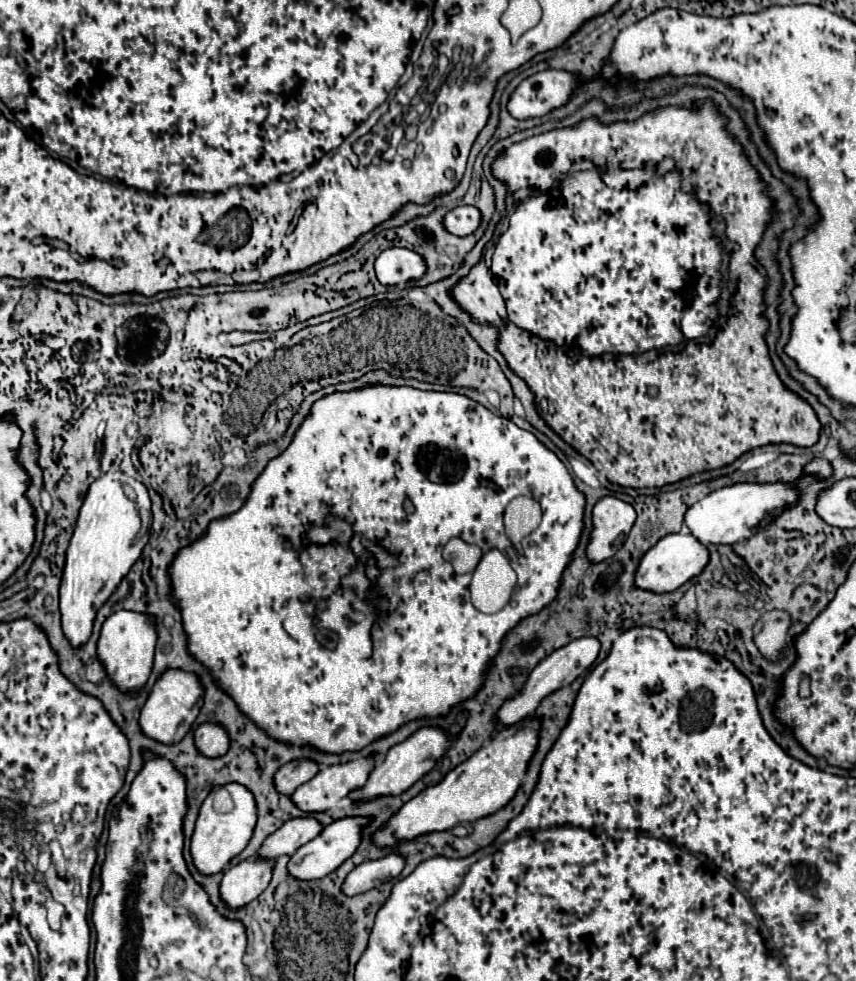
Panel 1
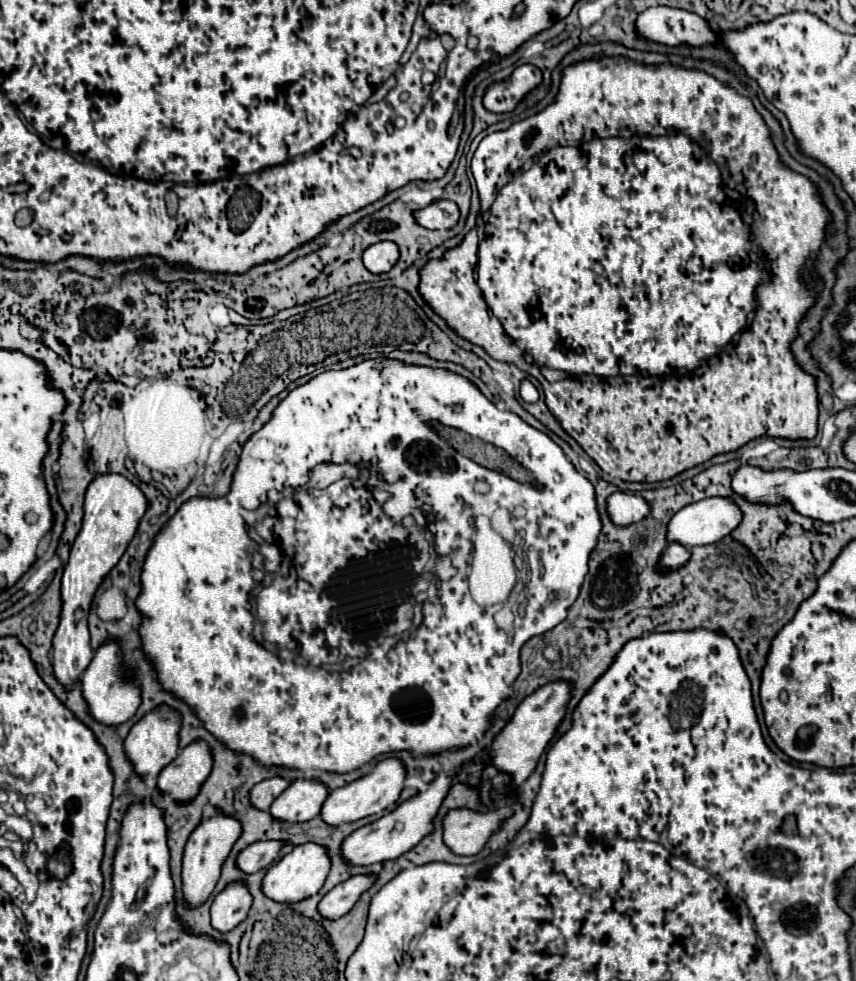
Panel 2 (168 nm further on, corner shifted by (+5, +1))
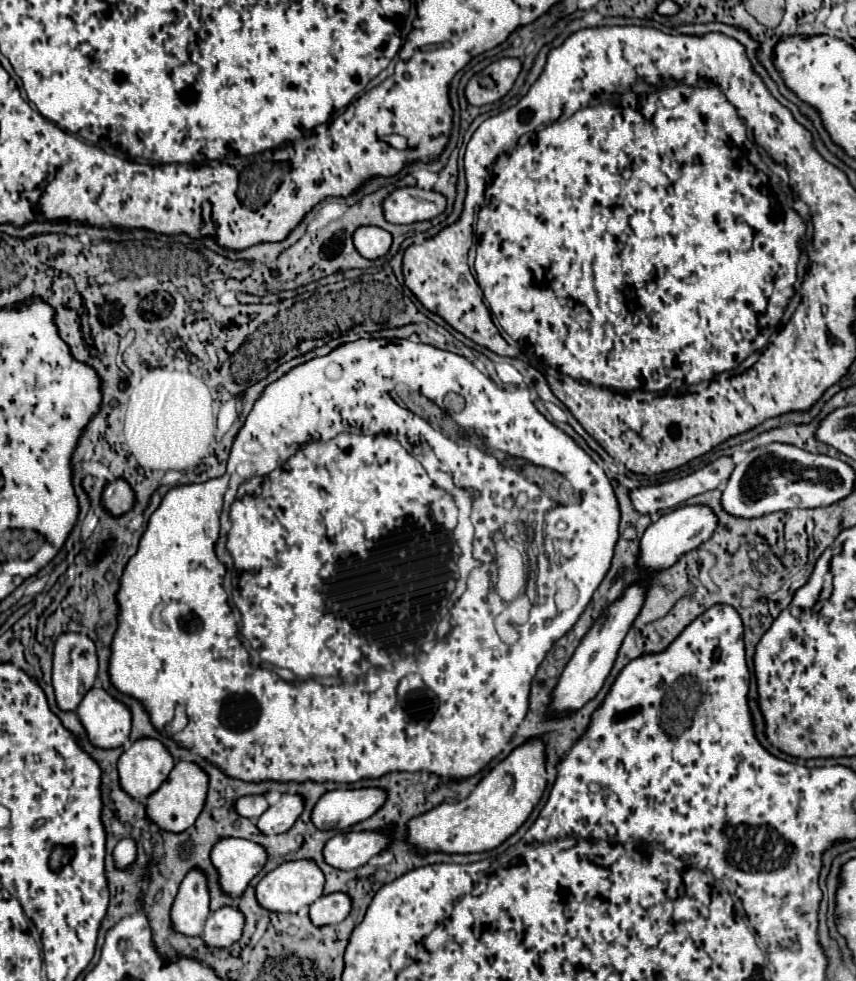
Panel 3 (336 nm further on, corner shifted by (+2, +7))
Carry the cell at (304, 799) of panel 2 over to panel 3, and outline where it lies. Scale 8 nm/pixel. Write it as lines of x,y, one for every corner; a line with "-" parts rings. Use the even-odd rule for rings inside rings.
283,794
275,806
267,808
261,814
261,818
257,820
257,828
261,830
261,834
267,834
267,836
283,834
295,824
301,810
303,810
303,798
301,796

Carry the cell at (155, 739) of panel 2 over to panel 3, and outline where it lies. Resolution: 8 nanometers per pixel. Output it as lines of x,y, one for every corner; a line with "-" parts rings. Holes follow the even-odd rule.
153,738
131,744
119,758
119,784
137,802
145,802
169,776
175,762

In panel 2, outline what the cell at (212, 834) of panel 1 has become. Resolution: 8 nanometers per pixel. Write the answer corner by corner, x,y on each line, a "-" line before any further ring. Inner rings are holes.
216,808
216,812
210,818
202,818
200,824
194,828
194,832
186,842
184,864
182,864
184,898
188,900
188,904
200,906
210,896
210,892
214,890
220,878
220,868
226,862
228,854
232,852
232,846
240,838
240,834
242,834
242,824
236,818
224,814
220,808

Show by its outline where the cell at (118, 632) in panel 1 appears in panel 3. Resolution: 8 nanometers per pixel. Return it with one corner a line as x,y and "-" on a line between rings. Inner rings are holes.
93,688
89,694
85,694
81,706
77,708
77,716
87,732
89,742
97,748
119,748
129,740
129,708
101,688

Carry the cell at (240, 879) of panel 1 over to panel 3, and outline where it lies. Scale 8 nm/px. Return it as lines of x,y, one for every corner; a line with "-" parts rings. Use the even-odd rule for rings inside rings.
225,906
207,918
201,938
209,948
229,948
241,938
243,922
245,918
237,908

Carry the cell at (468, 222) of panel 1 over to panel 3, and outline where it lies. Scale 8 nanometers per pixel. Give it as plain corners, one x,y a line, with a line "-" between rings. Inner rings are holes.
403,186
393,190
381,204
383,216
391,224
413,224
431,220
445,210
445,198
435,190

